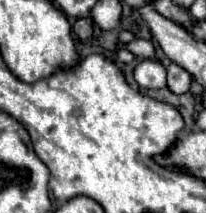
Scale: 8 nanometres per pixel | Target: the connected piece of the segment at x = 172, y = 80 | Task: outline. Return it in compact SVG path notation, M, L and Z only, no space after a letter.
M170 64L168 66L168 90L174 92L174 94L186 94L190 90L190 74L176 66L176 64Z

